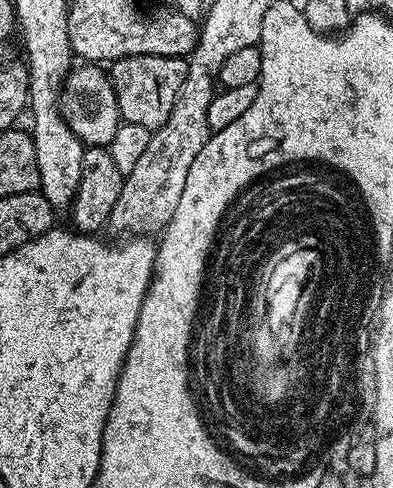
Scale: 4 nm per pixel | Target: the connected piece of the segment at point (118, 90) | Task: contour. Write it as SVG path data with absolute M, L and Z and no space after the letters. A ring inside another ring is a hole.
M147 54L119 58L117 62L111 63L112 87L123 121L130 125L142 125L153 132L162 128L162 124L170 120L170 112L174 112L174 100L178 100L178 92L182 92L182 80L186 80L187 71L187 61L174 56Z

